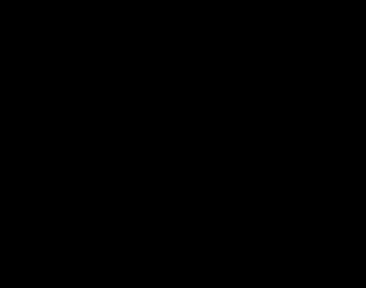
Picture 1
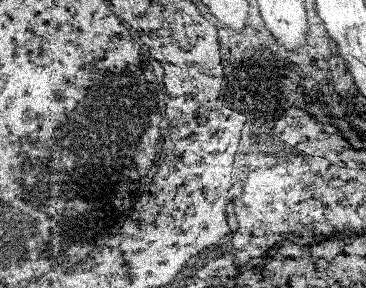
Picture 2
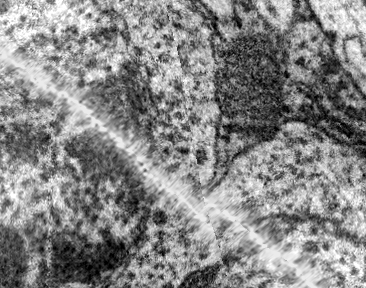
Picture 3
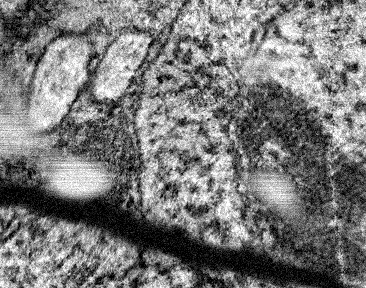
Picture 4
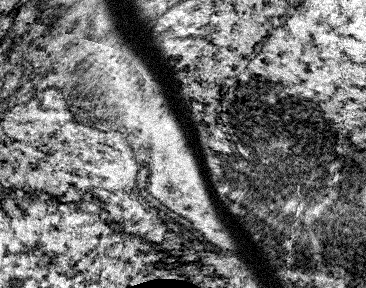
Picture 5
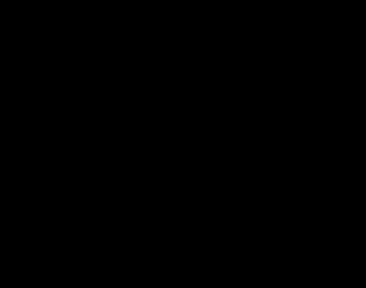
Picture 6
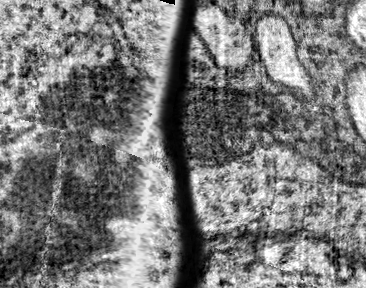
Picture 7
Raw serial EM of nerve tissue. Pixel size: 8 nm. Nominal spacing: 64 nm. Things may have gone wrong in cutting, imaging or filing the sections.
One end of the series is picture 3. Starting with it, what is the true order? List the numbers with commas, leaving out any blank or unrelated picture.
3, 2, 5, 4, 7

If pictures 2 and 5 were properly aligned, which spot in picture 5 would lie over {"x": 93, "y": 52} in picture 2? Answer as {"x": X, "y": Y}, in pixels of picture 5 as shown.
{"x": 295, "y": 70}

